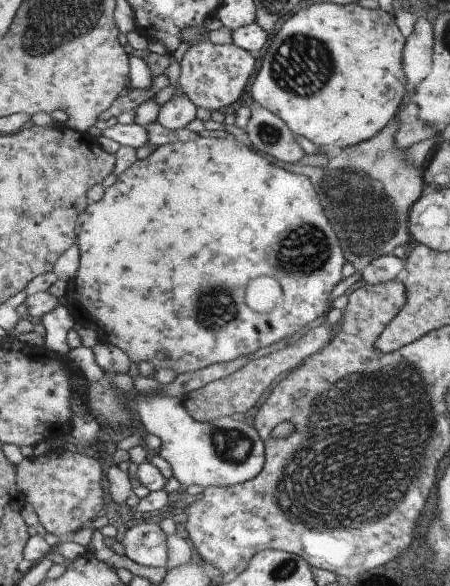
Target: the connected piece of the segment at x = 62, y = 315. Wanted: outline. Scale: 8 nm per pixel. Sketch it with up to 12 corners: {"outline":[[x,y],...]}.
{"outline":[[60,305],[42,319],[46,347],[68,357],[68,335],[78,325]]}

